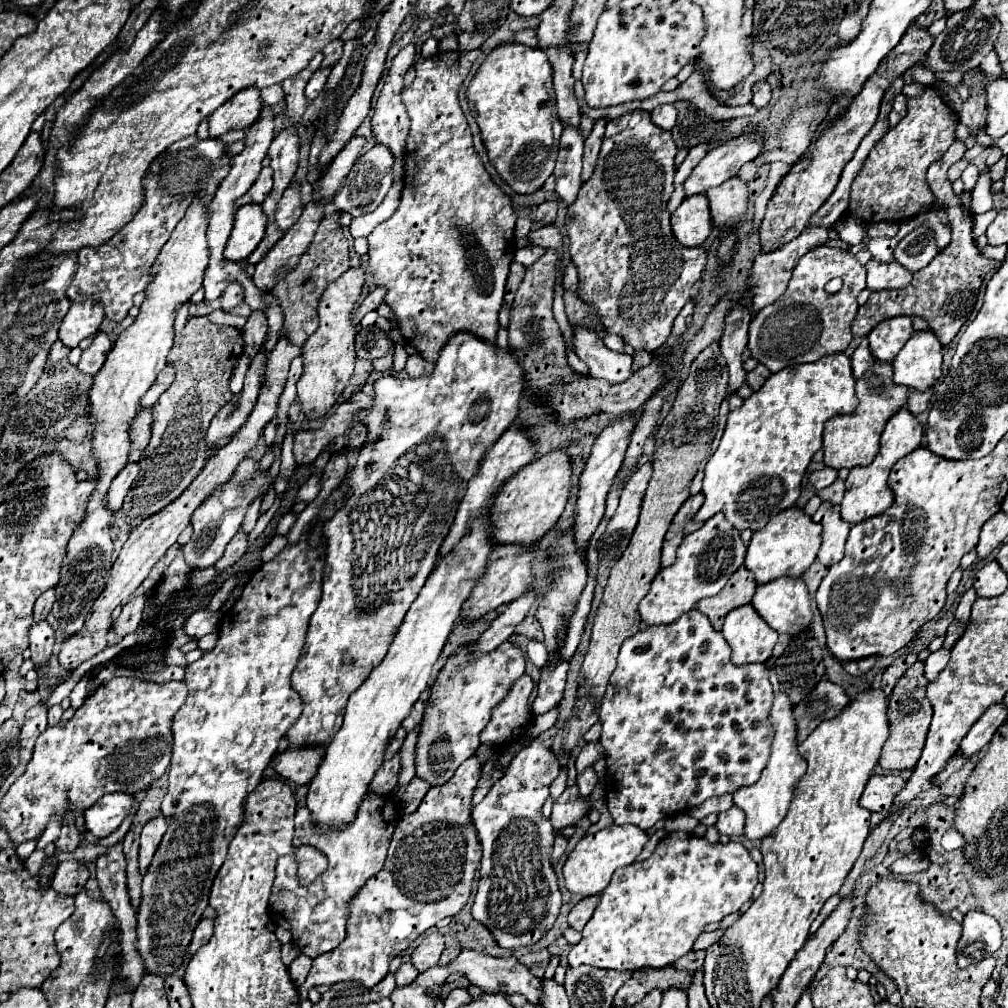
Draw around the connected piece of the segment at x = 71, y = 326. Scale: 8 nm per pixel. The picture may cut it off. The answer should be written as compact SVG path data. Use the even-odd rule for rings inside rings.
M87 300L83 304L71 304L67 316L61 322L59 328L59 340L67 346L67 348L75 348L79 346L79 342L83 338L91 338L99 332L99 324L105 318L103 314L103 306Z

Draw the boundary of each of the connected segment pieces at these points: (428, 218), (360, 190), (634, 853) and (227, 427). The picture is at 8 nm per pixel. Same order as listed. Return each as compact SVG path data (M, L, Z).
M419 60L415 64L415 70L417 70L417 78L411 86L405 86L403 88L403 104L407 106L407 114L411 118L411 132L409 132L409 138L407 138L407 148L405 148L405 174L403 174L403 194L401 194L401 204L399 208L395 210L395 214L385 220L381 226L377 226L369 236L369 268L371 268L371 274L375 278L375 284L377 286L385 286L387 288L387 296L385 296L385 302L387 306L395 312L397 316L397 322L401 326L401 334L405 336L405 340L409 344L413 344L421 356L425 356L425 360L429 362L437 362L437 356L441 352L441 348L445 348L449 336L453 332L473 332L477 338L489 342L489 344L495 344L497 340L497 332L499 332L499 310L503 306L503 294L505 294L505 282L507 282L507 274L509 274L509 266L513 262L513 256L515 256L515 210L511 206L511 198L507 194L503 194L495 184L493 180L489 178L489 174L485 172L475 148L473 148L473 136L471 136L471 128L461 112L461 106L459 106L459 100L457 100L457 92L463 84L463 76L459 78L459 74L465 74L465 70L457 68L457 64L451 64L451 66L437 66L429 60L429 68L427 68L427 60Z
M375 144L367 154L363 154L351 168L351 172L347 174L343 186L337 190L335 198L333 198L333 204L339 212L347 212L351 214L353 218L361 216L361 214L367 214L367 212L373 212L385 198L387 190L391 188L393 184L393 164L395 164L395 158L393 154L389 152L389 148L385 148L383 144Z
M613 824L609 828L603 828L603 830L595 832L595 834L587 834L569 852L567 862L563 866L563 876L565 876L567 890L573 892L573 894L579 894L583 898L601 894L607 888L607 884L611 882L611 876L617 868L633 864L637 860L645 842L647 842L647 834L637 826L615 826Z
M261 348L261 352L253 358L247 370L243 392L239 396L233 396L233 400L227 406L223 406L221 412L215 416L215 424L207 432L207 444L215 444L219 438L233 436L245 424L259 396L259 378L265 366L263 362L265 362L265 350Z

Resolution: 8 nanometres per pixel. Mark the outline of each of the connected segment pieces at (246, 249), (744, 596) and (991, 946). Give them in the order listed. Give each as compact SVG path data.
M247 204L237 210L233 232L225 246L225 258L233 262L243 262L263 240L267 226L267 216L259 204Z
M741 566L725 584L725 588L717 596L711 596L709 600L701 600L701 604L697 604L697 610L711 620L715 630L721 630L725 616L731 610L743 604L749 604L755 588L757 588L757 582L753 574L745 566Z
M969 910L961 926L963 936L957 944L957 964L961 968L977 964L999 950L1001 926L993 916L981 910Z

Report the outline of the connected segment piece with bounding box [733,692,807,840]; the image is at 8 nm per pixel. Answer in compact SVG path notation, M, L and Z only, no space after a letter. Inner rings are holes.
M785 692L775 694L775 702L773 702L773 708L771 708L771 722L777 730L775 732L777 736L773 740L773 752L771 752L771 758L767 762L767 768L761 772L761 778L753 786L739 788L733 794L735 804L741 810L745 810L745 814L747 814L745 836L749 840L761 840L769 832L773 832L773 828L777 828L777 824L787 814L789 802L793 798L795 784L801 780L801 776L807 770L805 758L797 752L797 726L795 726L795 718L793 718L793 702L787 698Z

